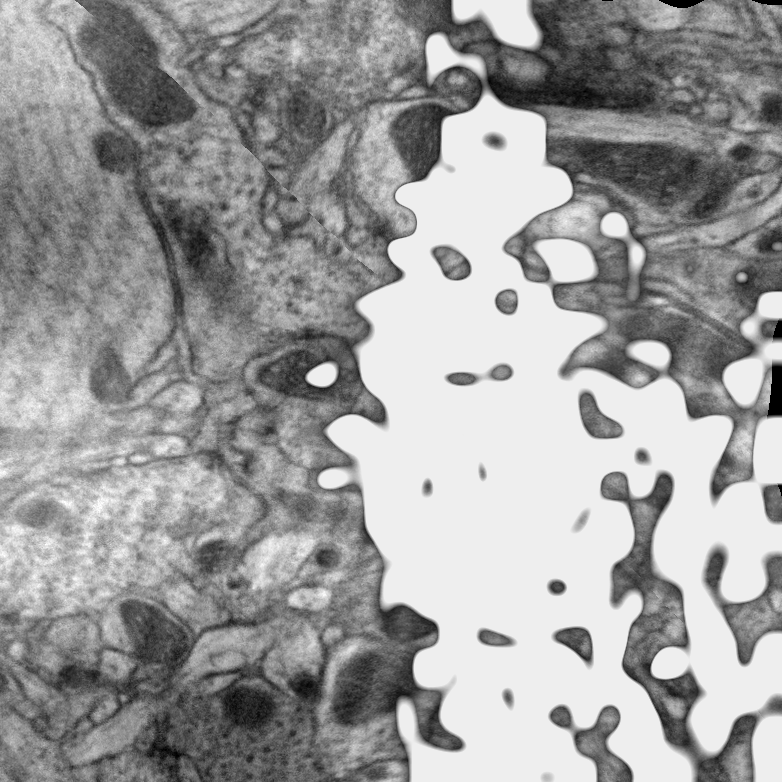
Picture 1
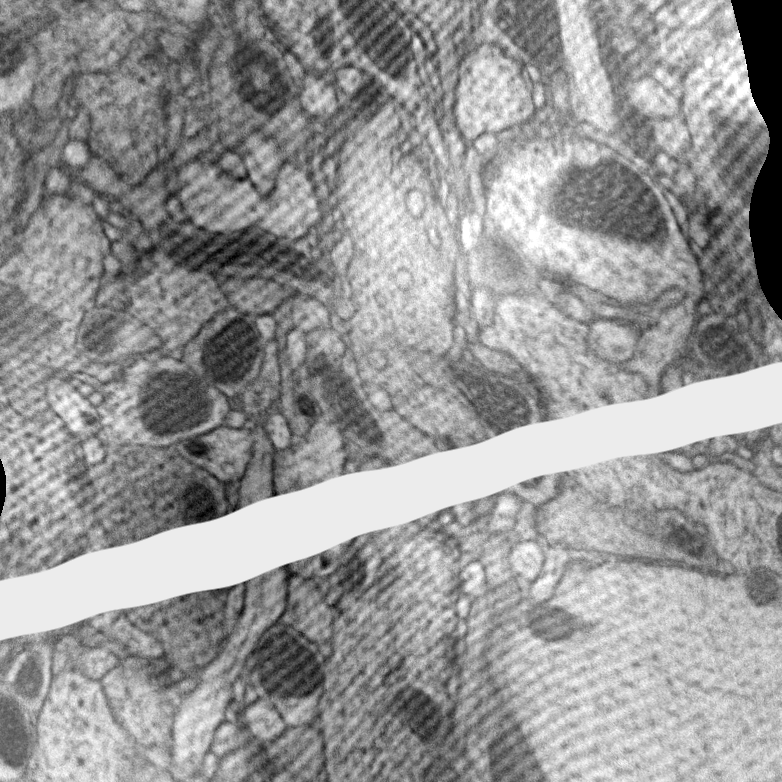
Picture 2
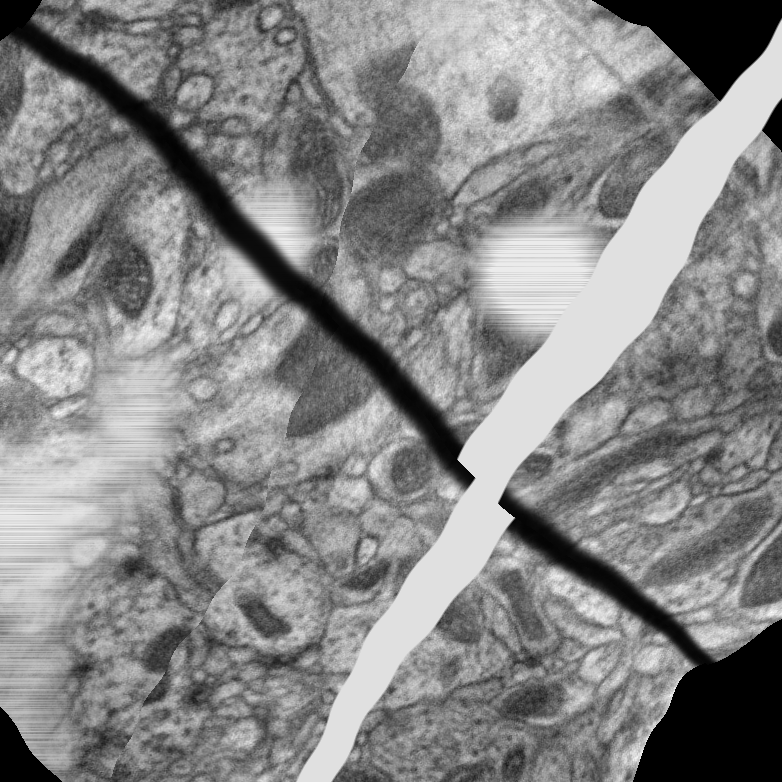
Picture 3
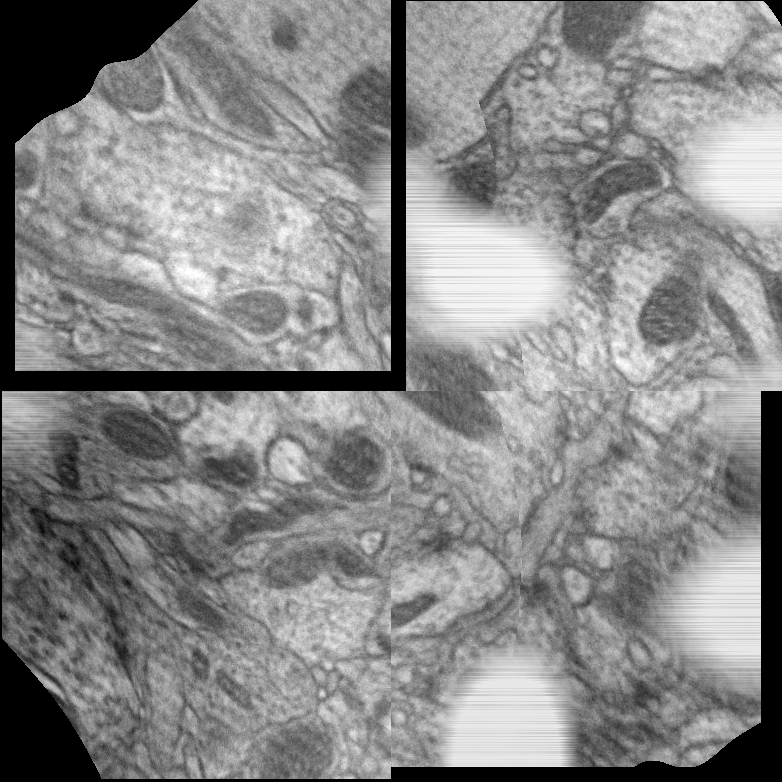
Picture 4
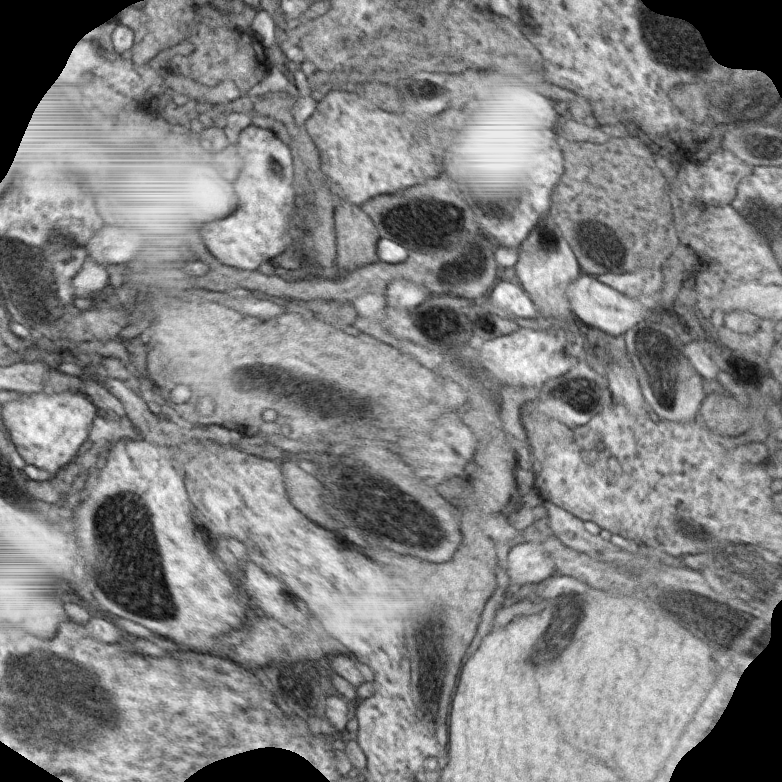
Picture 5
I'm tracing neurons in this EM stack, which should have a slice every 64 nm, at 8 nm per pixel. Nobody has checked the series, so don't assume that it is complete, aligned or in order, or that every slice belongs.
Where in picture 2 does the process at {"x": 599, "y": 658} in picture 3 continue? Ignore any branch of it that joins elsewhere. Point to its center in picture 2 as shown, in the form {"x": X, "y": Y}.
{"x": 76, "y": 410}

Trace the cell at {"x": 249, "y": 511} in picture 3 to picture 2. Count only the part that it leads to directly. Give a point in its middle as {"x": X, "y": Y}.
{"x": 212, "y": 197}

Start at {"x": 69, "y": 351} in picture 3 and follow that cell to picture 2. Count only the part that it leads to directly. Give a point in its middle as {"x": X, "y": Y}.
{"x": 489, "y": 88}

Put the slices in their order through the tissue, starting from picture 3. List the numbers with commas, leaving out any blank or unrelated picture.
3, 4, 5, 1, 2

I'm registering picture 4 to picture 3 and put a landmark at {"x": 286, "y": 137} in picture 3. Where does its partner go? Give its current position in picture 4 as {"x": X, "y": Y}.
{"x": 498, "y": 147}

